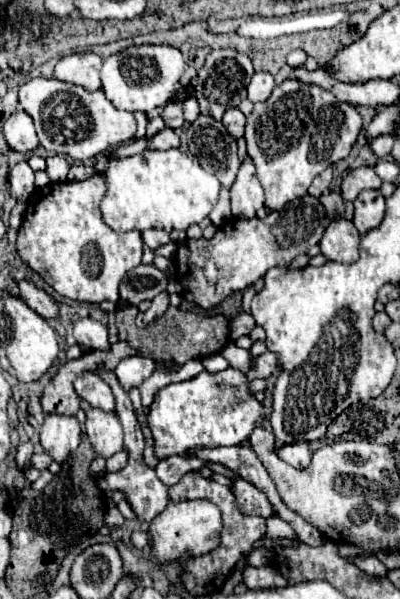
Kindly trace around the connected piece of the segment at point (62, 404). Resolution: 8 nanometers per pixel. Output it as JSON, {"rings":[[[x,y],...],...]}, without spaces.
{"rings":[[[115,342],[109,352],[93,350],[93,352],[83,354],[77,360],[69,360],[57,370],[57,374],[43,388],[43,394],[41,394],[43,412],[73,416],[79,410],[79,396],[73,390],[73,380],[87,370],[95,370],[97,364],[105,364],[105,368],[113,370],[123,358],[133,356],[133,354],[135,350],[129,344]]]}

